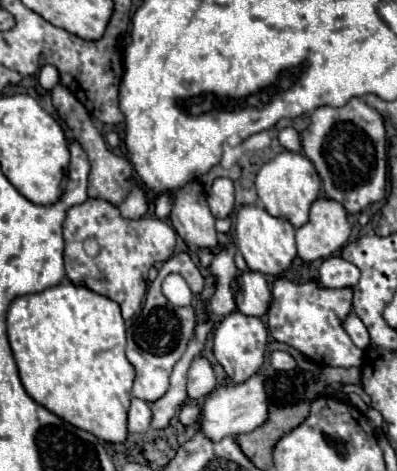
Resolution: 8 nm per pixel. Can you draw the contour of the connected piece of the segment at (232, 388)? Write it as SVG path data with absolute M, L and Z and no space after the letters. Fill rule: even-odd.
M255 374L243 384L229 384L215 388L205 398L205 418L201 420L201 430L213 442L225 436L239 436L245 432L253 432L259 428L269 414L267 406L267 392L265 392L265 374Z

